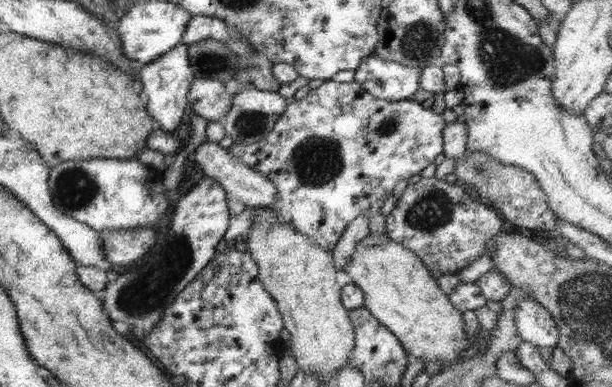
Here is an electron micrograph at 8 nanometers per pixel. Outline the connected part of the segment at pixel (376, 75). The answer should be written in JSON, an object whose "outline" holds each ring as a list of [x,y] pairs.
{"outline":[[[371,53],[355,69],[354,80],[377,99],[411,100],[420,88],[419,67],[405,66]]]}

